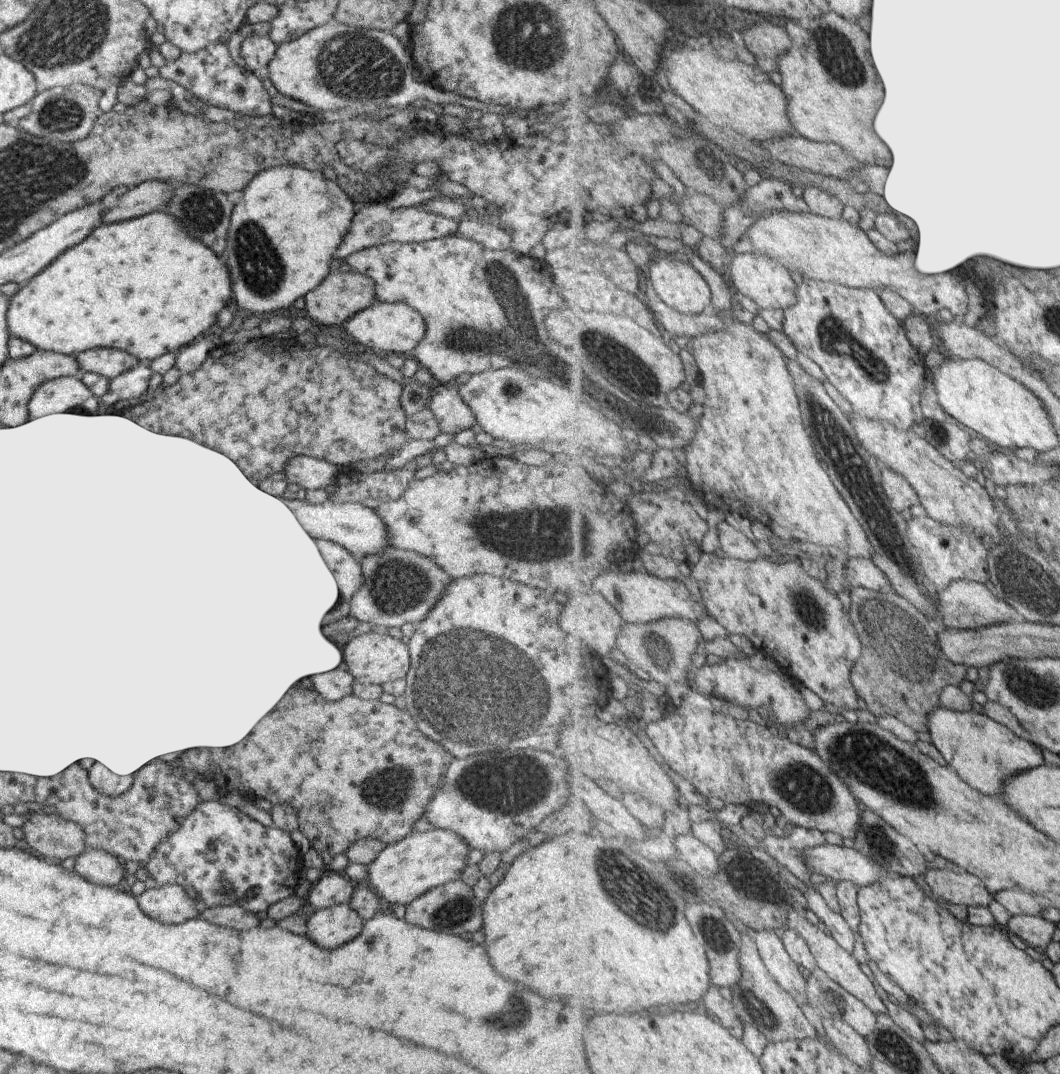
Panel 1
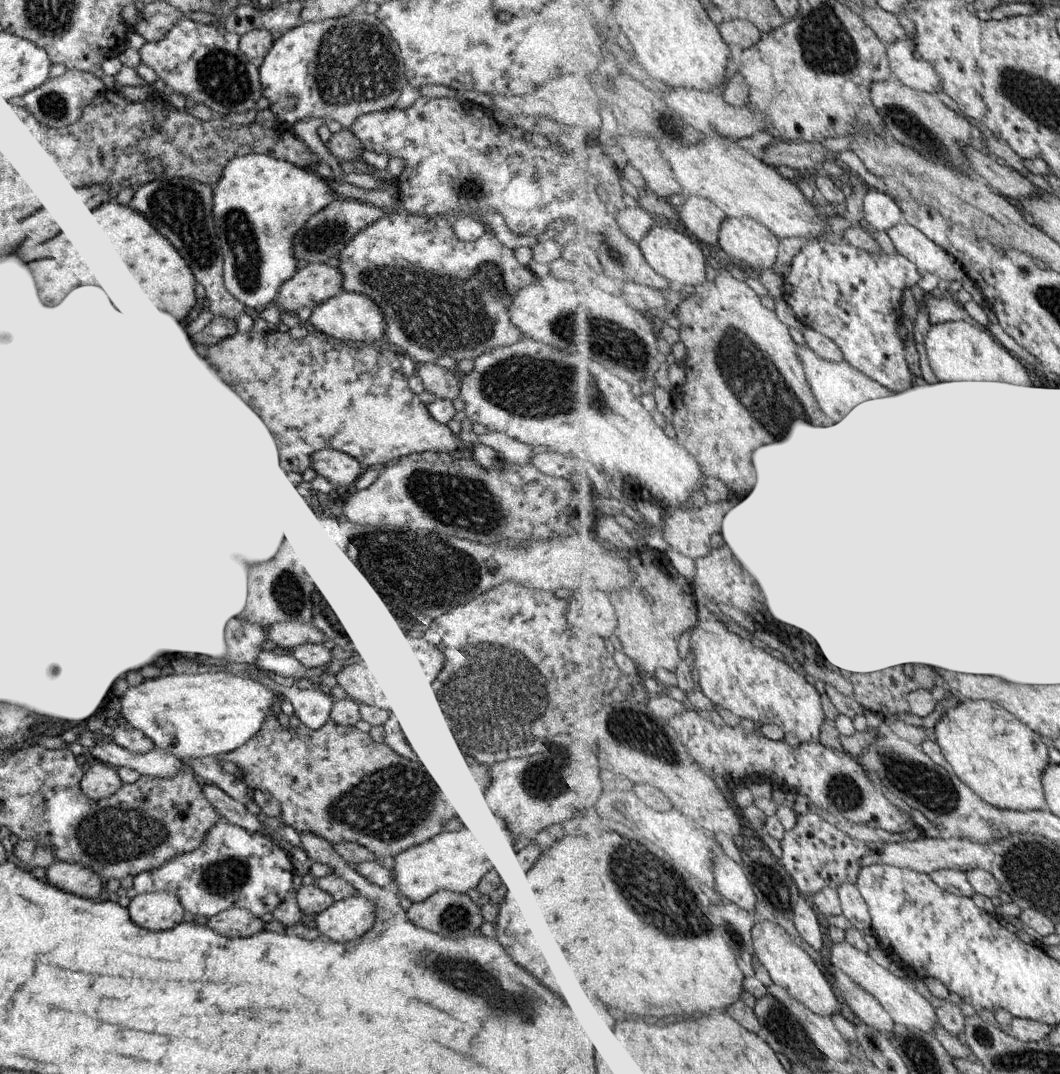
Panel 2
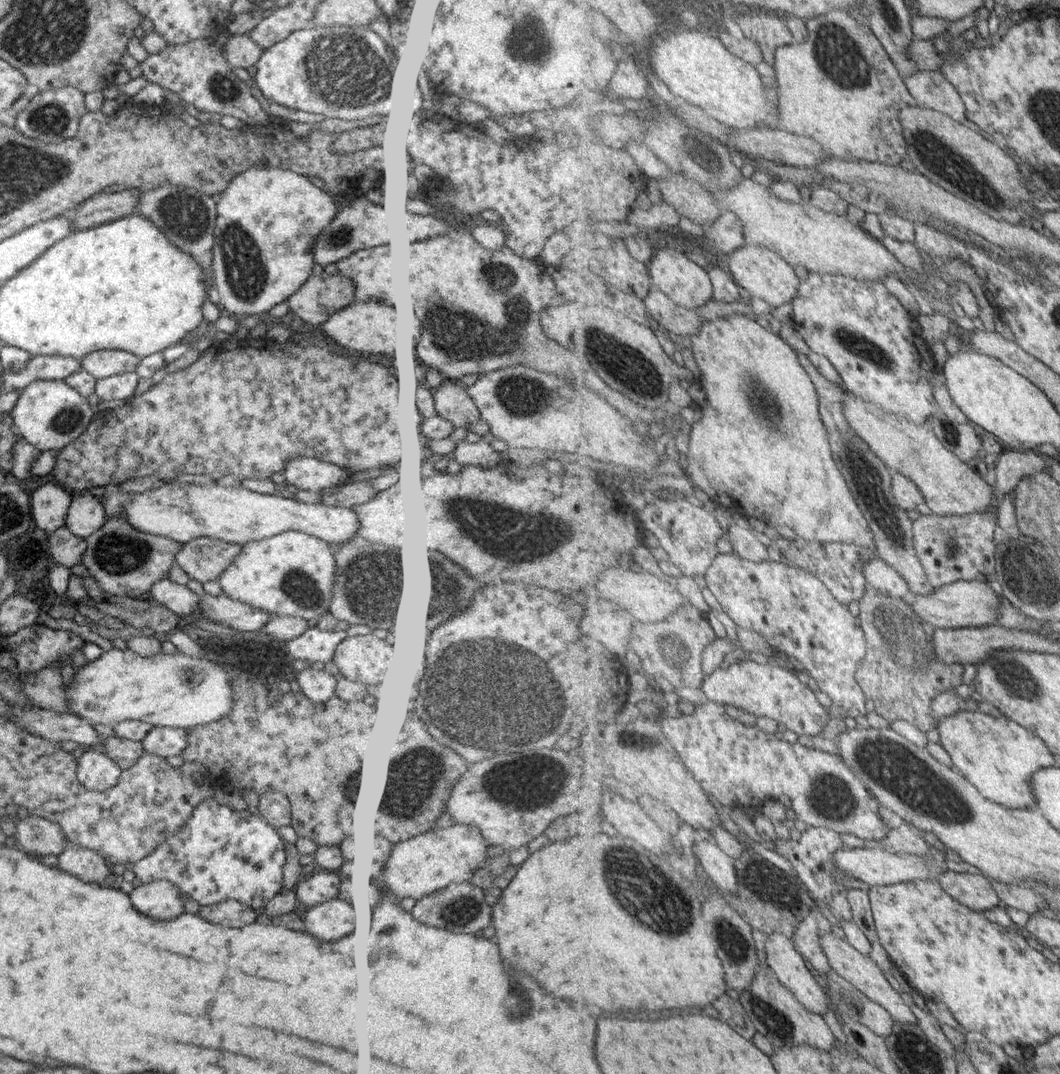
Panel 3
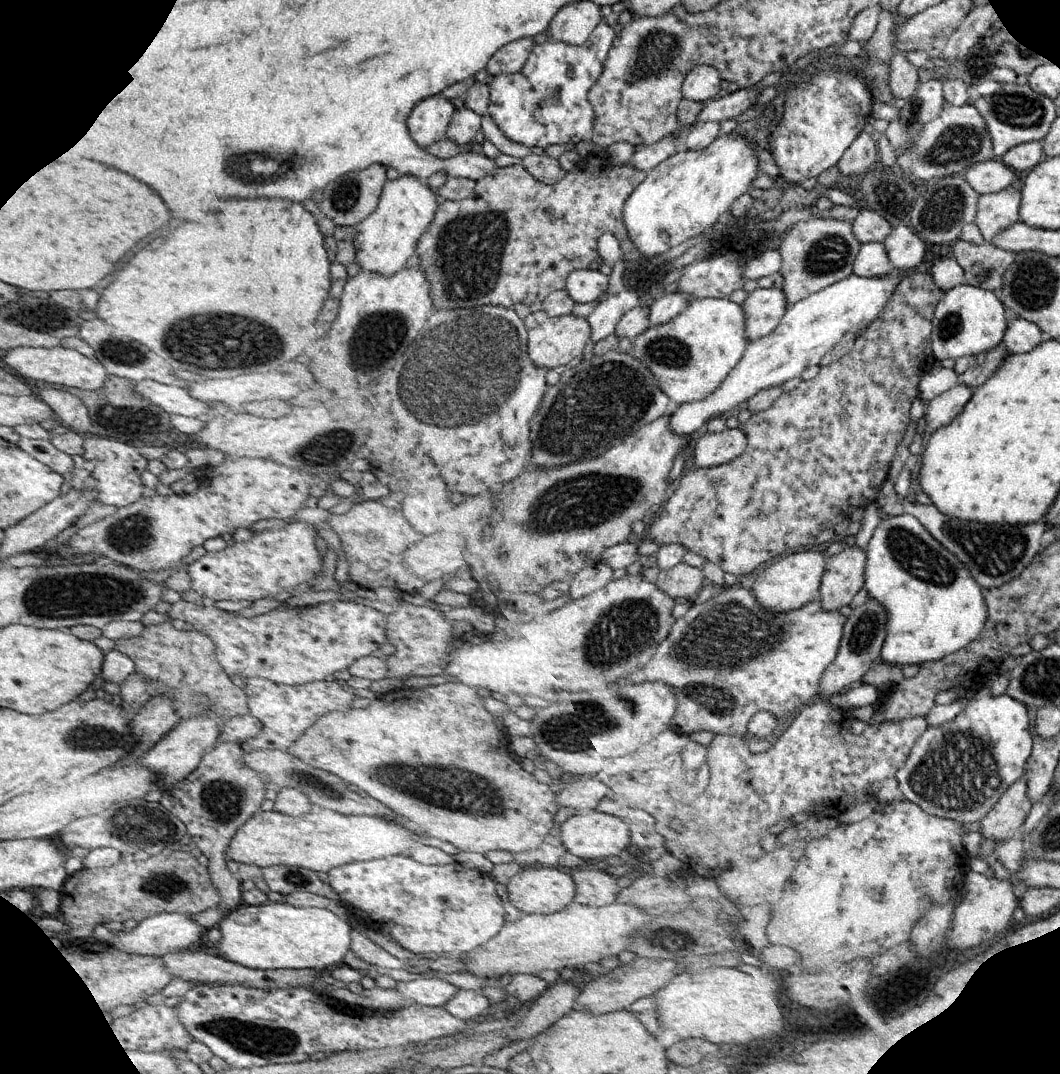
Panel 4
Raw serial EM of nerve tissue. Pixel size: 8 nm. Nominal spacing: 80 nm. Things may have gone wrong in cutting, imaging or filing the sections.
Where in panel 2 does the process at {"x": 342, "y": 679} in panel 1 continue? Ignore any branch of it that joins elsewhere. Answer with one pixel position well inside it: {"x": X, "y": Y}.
{"x": 310, "y": 706}

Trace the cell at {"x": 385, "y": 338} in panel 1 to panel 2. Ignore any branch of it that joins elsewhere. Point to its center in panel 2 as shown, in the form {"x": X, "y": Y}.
{"x": 350, "y": 316}

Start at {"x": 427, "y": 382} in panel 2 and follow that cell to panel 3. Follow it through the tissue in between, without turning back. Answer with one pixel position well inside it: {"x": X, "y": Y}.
{"x": 451, "y": 401}

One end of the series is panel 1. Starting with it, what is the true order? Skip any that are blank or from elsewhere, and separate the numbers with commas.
1, 3, 4, 2

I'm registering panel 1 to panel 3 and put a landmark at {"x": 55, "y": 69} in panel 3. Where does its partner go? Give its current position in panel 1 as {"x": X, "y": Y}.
{"x": 64, "y": 69}

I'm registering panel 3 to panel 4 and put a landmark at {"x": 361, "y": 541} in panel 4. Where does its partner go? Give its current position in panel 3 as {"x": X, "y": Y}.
{"x": 678, "y": 650}

